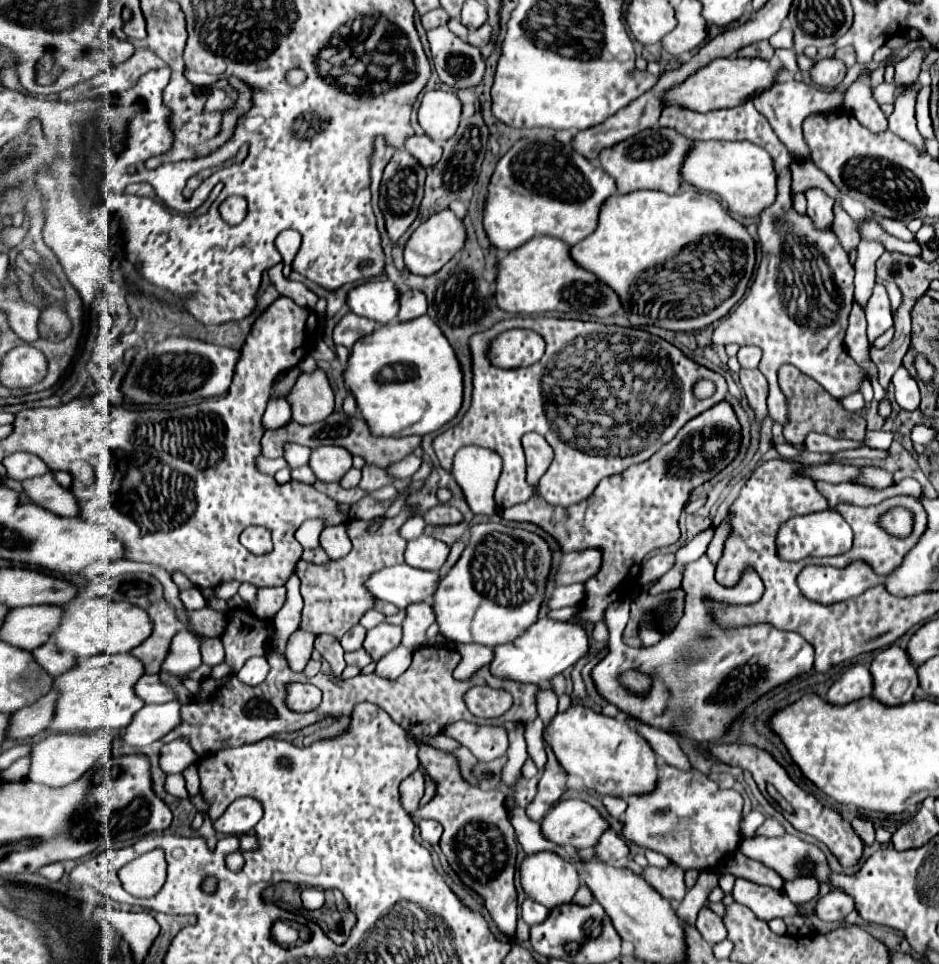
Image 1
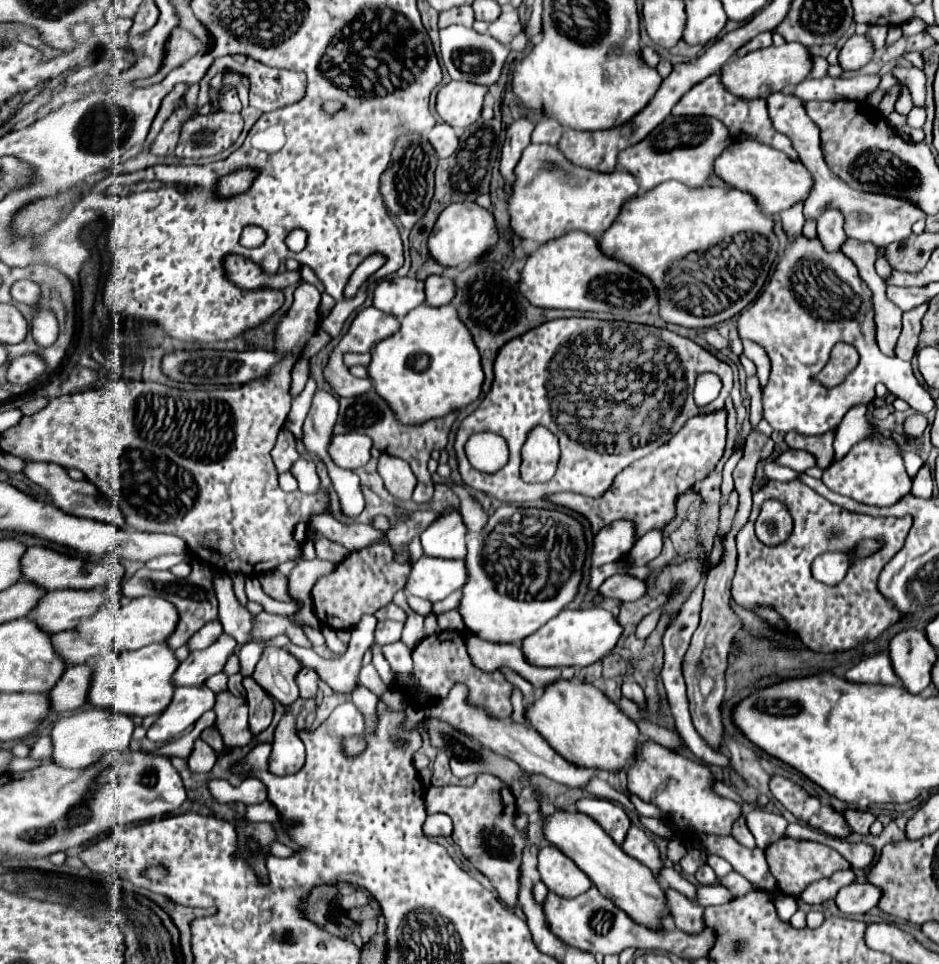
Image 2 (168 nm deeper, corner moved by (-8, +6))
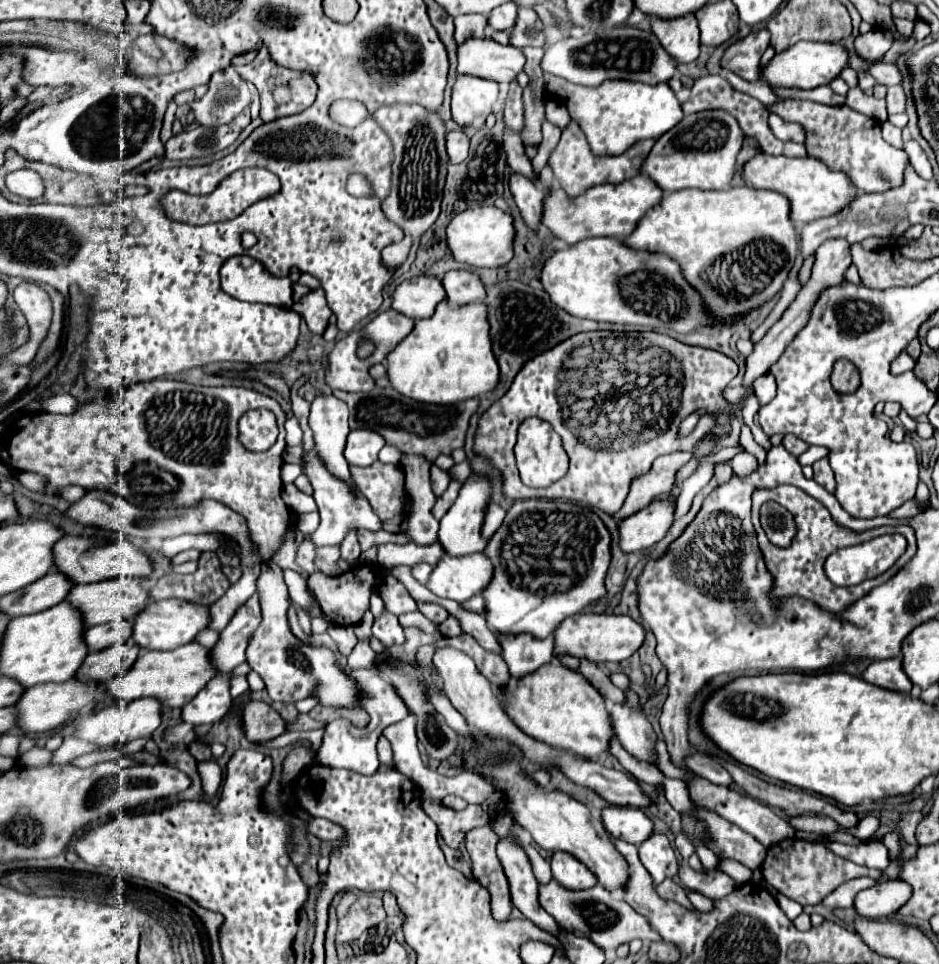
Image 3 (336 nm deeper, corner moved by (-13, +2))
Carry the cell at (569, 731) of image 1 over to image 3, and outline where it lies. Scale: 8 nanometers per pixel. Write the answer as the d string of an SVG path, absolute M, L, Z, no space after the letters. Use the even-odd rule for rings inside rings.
M558 662L540 666L534 674L524 676L514 690L506 690L504 692L504 702L506 702L508 716L528 736L532 736L536 740L542 740L544 744L550 744L554 748L566 750L566 752L570 752L574 756L586 758L586 760L598 760L598 758L610 756L610 740L614 738L610 712L608 712L606 702L600 696L600 692L580 672L568 670L566 666L562 666Z

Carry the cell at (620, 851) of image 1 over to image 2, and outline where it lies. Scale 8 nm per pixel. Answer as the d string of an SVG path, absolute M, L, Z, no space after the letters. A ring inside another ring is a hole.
M631 826L623 846L621 846L629 856L637 858L641 864L649 866L649 870L655 874L655 878L659 878L661 870L663 870L663 860L659 854L659 848L655 846L655 842L645 834L645 830Z

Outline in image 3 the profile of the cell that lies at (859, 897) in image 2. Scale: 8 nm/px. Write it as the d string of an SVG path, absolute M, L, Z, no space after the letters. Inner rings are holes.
M882 880L856 894L854 908L862 918L884 918L896 912L910 898L910 886L902 880ZM884 914L884 916L872 916Z

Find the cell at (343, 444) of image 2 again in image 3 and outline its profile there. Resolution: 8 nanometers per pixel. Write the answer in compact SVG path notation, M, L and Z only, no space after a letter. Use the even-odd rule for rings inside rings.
M352 430L346 440L344 456L350 466L370 466L378 460L378 452L384 444L384 438L372 430Z

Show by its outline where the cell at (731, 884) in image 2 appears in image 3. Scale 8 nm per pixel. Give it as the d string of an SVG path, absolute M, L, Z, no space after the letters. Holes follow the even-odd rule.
M680 864L678 875L682 880L682 886L696 890L712 900L720 900L726 894L732 894L740 886L728 874L722 874L718 870L710 870L702 874L702 872L694 872L688 864Z

